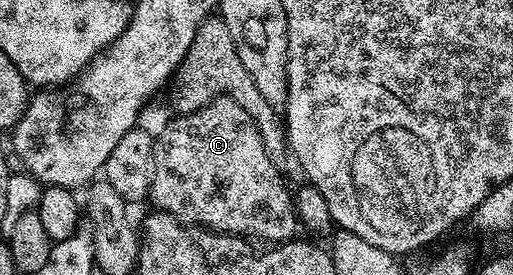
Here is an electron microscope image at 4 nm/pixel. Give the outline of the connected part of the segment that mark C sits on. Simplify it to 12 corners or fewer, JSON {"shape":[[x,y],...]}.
{"shape":[[231,98],[155,139],[150,205],[278,244],[292,191]]}

